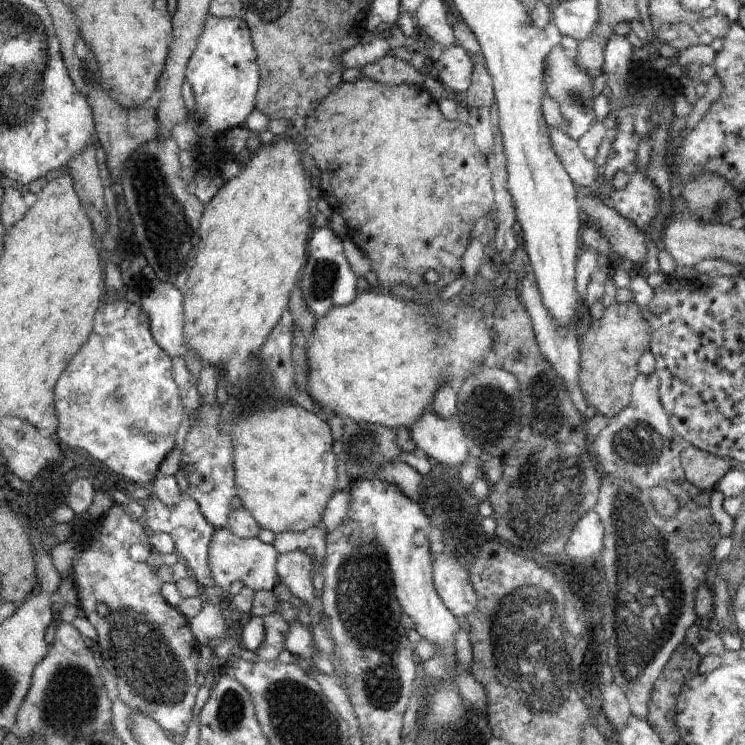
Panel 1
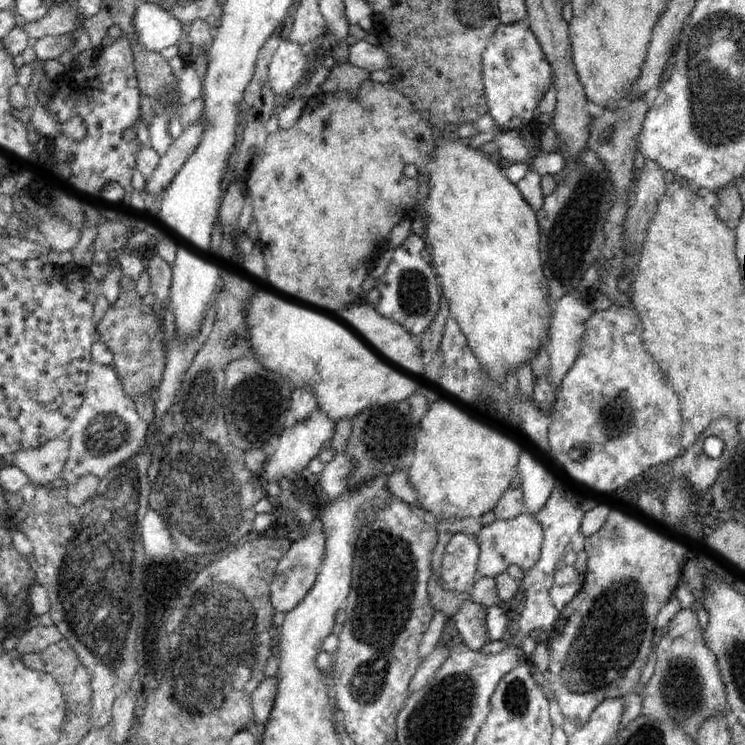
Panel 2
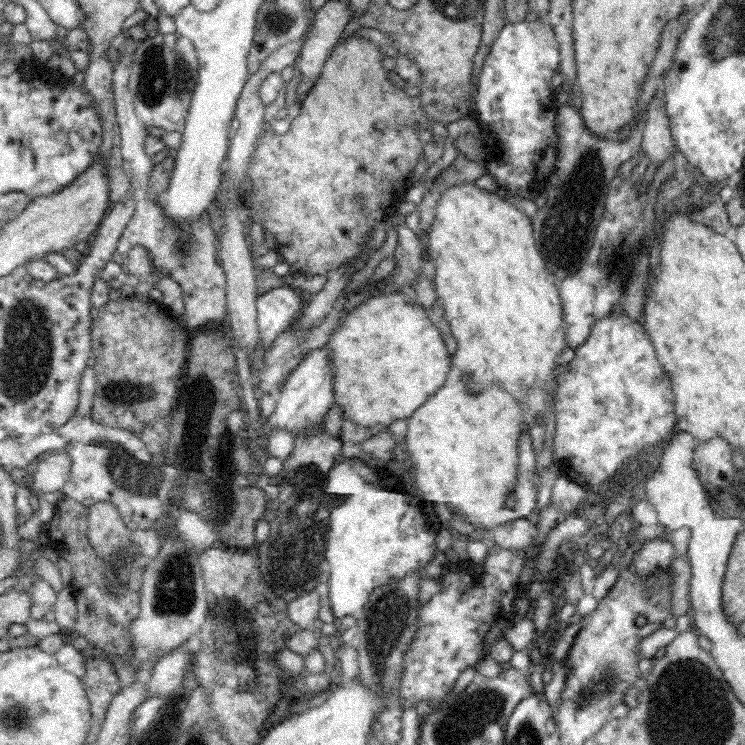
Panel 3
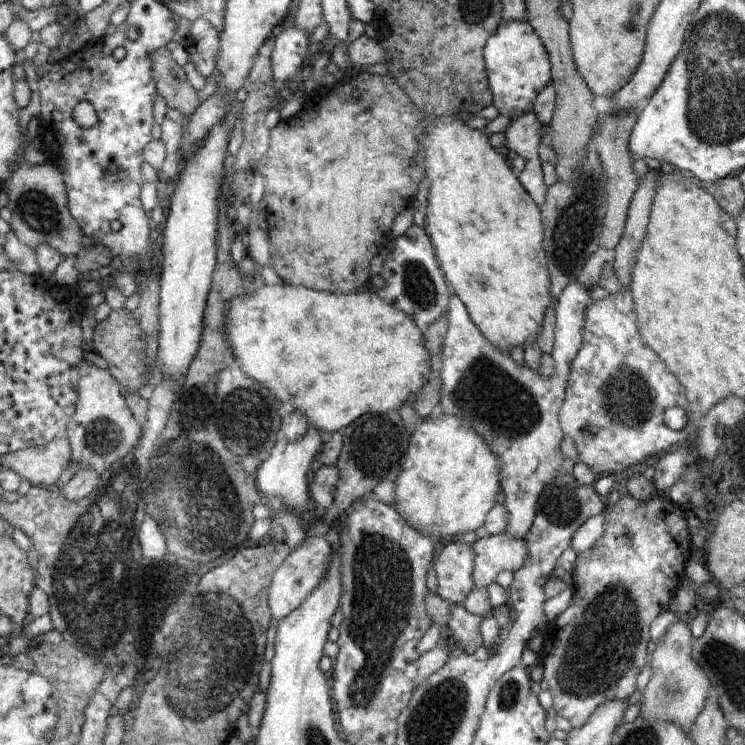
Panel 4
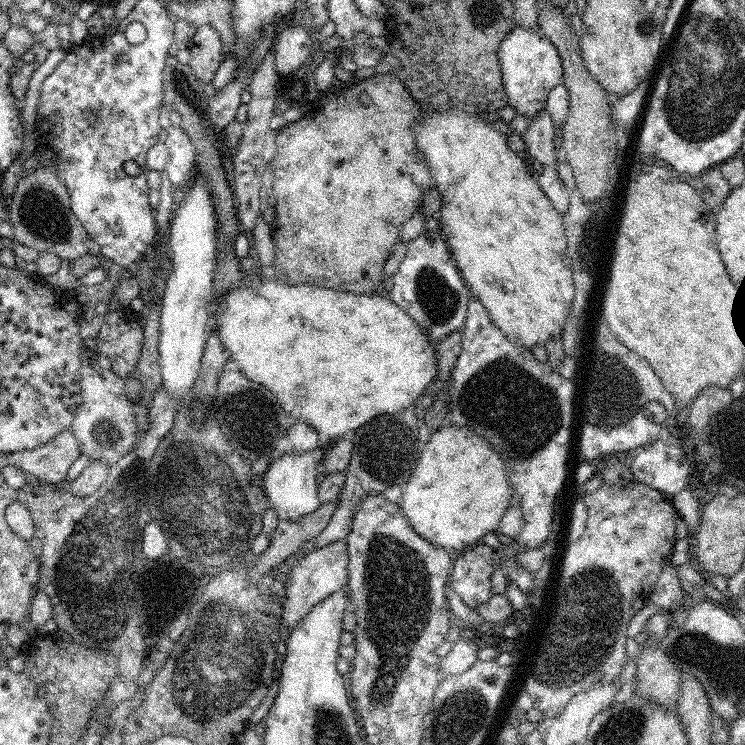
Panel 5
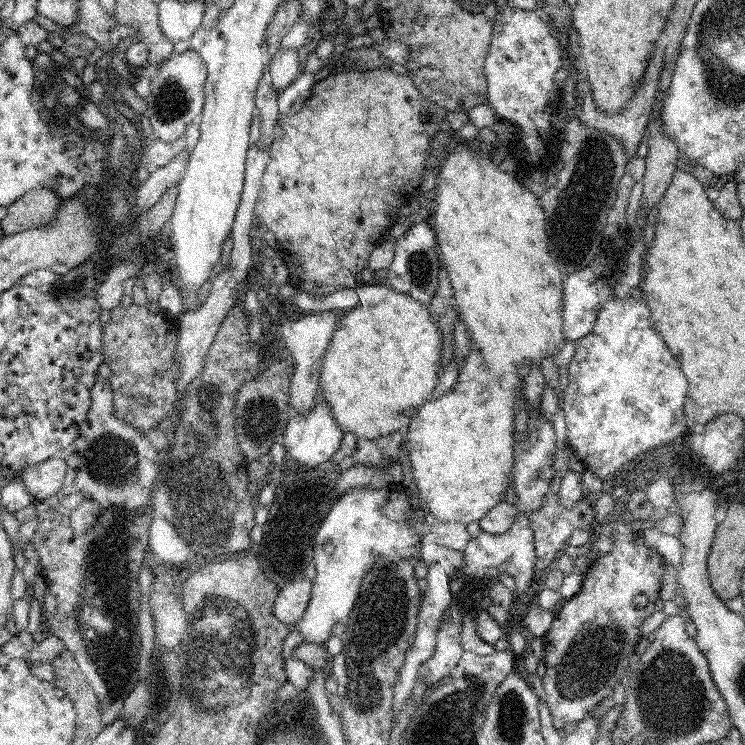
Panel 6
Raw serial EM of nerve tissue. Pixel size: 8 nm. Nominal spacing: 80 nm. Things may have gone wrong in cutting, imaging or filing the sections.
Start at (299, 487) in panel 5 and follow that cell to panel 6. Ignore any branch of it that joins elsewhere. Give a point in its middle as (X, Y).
(308, 440)

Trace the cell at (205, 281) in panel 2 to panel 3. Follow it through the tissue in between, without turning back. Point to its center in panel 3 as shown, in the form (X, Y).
(223, 37)

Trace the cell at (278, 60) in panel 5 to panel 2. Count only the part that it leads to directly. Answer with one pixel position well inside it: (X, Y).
(288, 66)

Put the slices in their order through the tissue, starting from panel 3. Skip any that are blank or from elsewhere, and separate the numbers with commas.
3, 6, 1, 2, 4, 5

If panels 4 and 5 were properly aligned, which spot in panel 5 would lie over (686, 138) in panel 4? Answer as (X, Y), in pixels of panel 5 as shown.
(669, 133)

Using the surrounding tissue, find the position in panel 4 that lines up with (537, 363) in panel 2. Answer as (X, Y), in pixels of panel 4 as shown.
(545, 349)

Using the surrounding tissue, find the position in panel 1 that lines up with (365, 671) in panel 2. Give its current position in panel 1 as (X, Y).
(382, 676)

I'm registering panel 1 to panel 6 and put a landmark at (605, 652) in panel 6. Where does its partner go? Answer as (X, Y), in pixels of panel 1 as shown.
(136, 661)

